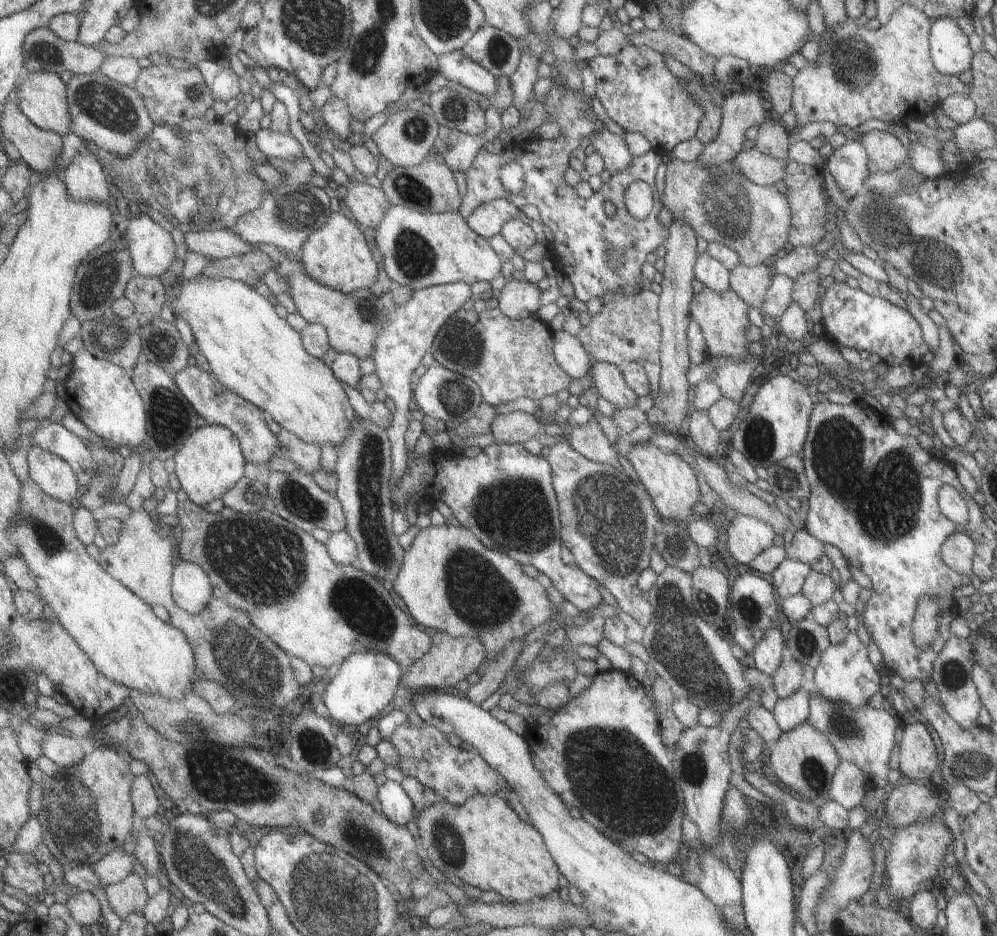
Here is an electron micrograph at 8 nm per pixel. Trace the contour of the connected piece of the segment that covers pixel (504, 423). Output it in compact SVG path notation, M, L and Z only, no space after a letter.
M525 411L497 414L490 423L489 432L496 443L524 443L538 435L540 425Z

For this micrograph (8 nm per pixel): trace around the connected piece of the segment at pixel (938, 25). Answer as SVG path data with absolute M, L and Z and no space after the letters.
M956 19L932 20L928 35L930 56L935 69L948 76L958 76L971 66L972 49Z

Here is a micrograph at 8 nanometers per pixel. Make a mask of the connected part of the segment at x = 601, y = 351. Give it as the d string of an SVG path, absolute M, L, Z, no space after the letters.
M640 290L635 295L620 296L603 304L602 311L590 318L589 324L583 326L578 334L578 340L588 351L589 356L596 361L612 363L616 366L623 362L637 362L644 367L650 381L650 393L655 401L658 393L661 362L659 350L661 343L661 324L659 323L659 295L650 290Z

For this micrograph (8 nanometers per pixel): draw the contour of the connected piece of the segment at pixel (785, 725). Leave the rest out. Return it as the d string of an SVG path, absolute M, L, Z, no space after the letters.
M800 687L794 694L777 700L772 714L782 733L807 720L810 695L808 689Z

